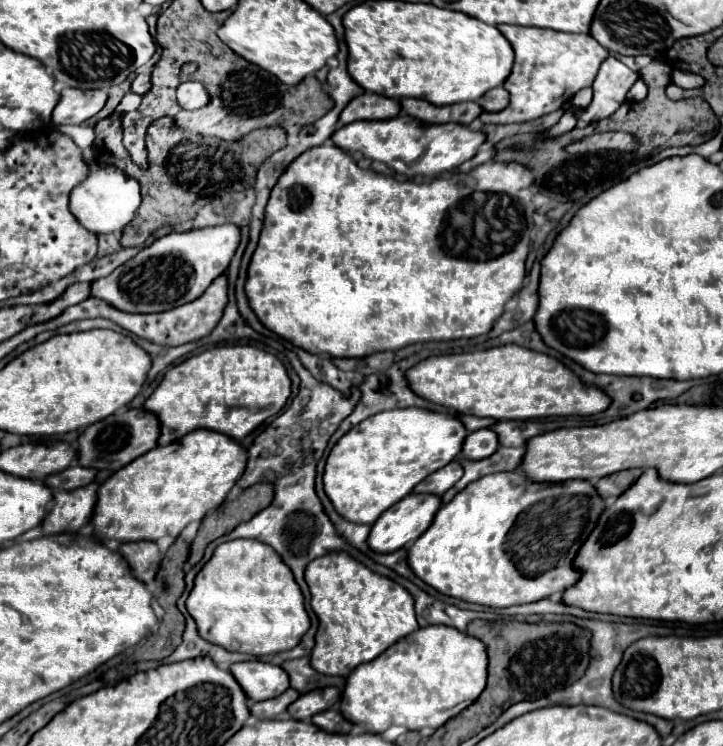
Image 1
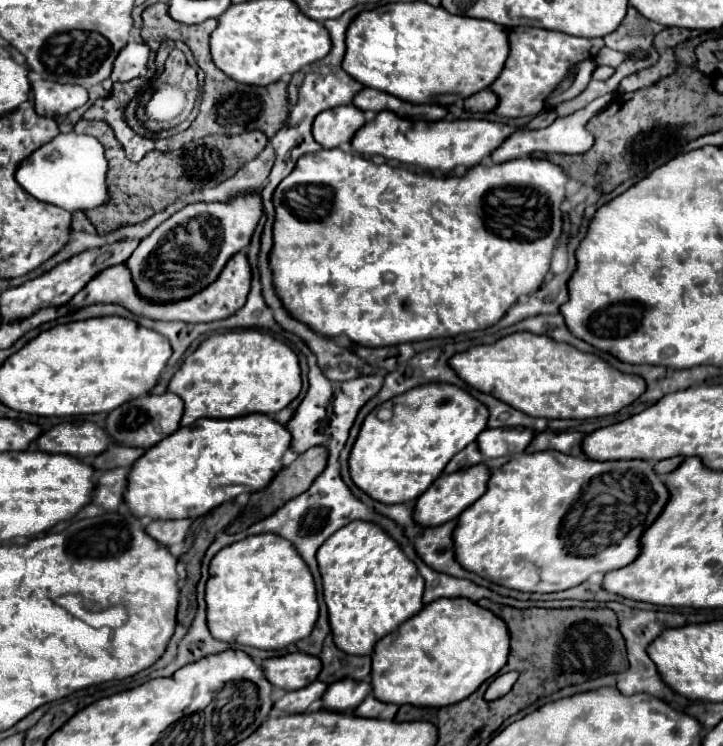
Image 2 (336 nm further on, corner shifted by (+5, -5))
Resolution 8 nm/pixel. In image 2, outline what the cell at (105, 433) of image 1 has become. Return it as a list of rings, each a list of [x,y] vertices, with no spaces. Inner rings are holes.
[[[165,392],[161,396],[147,394],[141,398],[135,398],[131,402],[125,402],[117,410],[109,412],[105,422],[105,432],[121,446],[133,446],[133,448],[151,448],[157,442],[161,442],[165,436],[173,434],[179,428],[179,420],[183,416],[183,400],[177,394]]]

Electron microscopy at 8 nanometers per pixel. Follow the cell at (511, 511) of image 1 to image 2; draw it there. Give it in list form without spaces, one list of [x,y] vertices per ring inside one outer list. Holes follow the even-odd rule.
[[[555,450],[517,454],[507,464],[503,464],[501,468],[491,472],[485,494],[477,502],[473,502],[473,506],[469,506],[467,510],[463,510],[459,514],[457,528],[453,528],[453,548],[457,548],[457,560],[461,560],[461,566],[467,572],[473,572],[473,574],[477,574],[489,582],[495,582],[499,586],[519,590],[519,592],[559,592],[559,590],[567,590],[571,586],[583,584],[595,572],[605,574],[605,572],[611,572],[611,570],[617,570],[617,568],[631,564],[639,554],[639,538],[641,538],[643,530],[659,516],[667,498],[669,498],[669,492],[663,486],[663,480],[653,472],[651,464],[647,464],[643,460],[595,462],[595,460],[589,460],[585,456],[567,456],[567,454],[561,454]]]

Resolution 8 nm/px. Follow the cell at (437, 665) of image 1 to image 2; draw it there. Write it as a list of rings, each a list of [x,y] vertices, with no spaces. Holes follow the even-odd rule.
[[[445,598],[423,606],[423,610],[409,618],[401,628],[383,636],[373,650],[371,664],[371,686],[373,696],[385,704],[411,704],[421,708],[443,708],[457,704],[471,696],[485,680],[495,676],[507,662],[509,634],[505,622],[493,616],[489,610],[479,608],[475,602]]]

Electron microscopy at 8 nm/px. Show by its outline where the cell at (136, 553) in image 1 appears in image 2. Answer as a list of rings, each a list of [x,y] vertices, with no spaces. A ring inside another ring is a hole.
[[[153,520],[151,524],[145,526],[145,532],[157,540],[161,546],[169,548],[173,544],[181,544],[187,530],[189,530],[189,520]]]

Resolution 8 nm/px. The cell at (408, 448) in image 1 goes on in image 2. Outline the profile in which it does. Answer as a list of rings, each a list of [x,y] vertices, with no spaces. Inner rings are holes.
[[[425,384],[421,388],[413,388],[377,406],[363,420],[361,432],[349,454],[349,476],[357,488],[361,488],[365,494],[369,494],[373,500],[381,504],[403,504],[409,500],[417,500],[443,472],[447,462],[487,428],[487,416],[489,416],[487,408],[457,386]],[[381,410],[391,410],[391,418],[383,420],[379,416]]]

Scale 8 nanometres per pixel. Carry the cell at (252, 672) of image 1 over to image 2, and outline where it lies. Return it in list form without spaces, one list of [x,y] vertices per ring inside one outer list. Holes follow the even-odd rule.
[[[293,652],[285,656],[275,656],[263,660],[265,678],[283,690],[299,690],[311,684],[321,672],[321,660],[309,654]]]

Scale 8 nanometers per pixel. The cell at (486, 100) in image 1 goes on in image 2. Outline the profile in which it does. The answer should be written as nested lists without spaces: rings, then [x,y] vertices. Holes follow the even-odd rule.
[[[489,88],[481,90],[465,100],[465,110],[469,110],[469,112],[491,112],[491,110],[495,110],[495,106],[497,106],[497,94],[491,92]]]

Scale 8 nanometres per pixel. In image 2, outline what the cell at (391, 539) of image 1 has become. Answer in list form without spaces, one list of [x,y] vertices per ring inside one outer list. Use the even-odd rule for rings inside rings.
[[[483,464],[471,466],[469,470],[459,470],[453,474],[441,474],[417,500],[415,500],[415,510],[413,510],[413,520],[417,524],[425,524],[433,528],[433,524],[447,524],[449,520],[455,520],[467,506],[471,506],[475,500],[483,496],[487,490],[487,478],[489,470]]]

